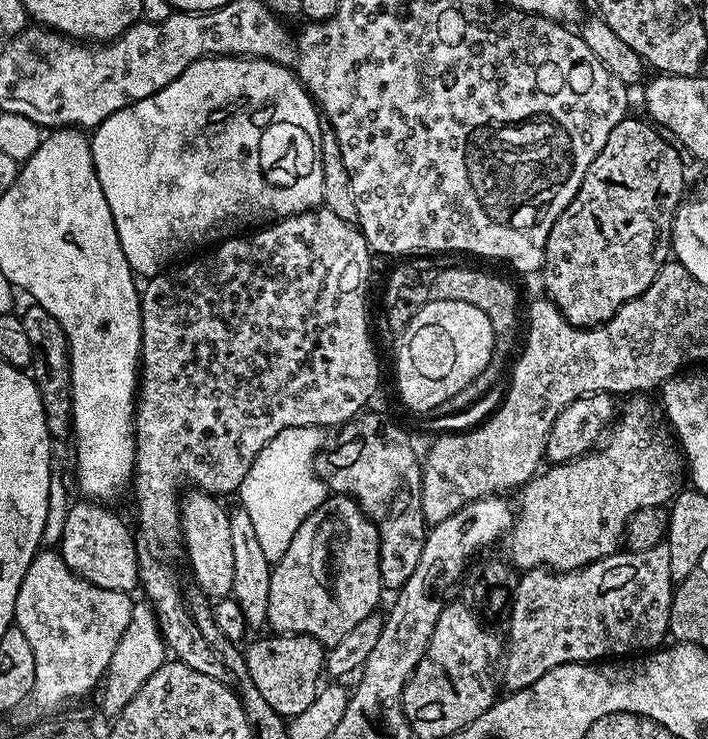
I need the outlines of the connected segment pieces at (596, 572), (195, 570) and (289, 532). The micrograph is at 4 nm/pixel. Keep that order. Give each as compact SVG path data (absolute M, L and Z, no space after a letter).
M661 542L656 544L653 548L645 552L617 550L612 556L596 560L593 564L587 564L586 567L579 568L573 572L554 572L546 568L529 568L521 576L524 577L517 582L516 592L514 588L510 596L510 613L512 612L512 617L508 620L508 636L506 632L506 643L502 648L502 667L498 672L499 683L503 687L505 684L505 689L508 692L517 692L534 682L538 682L538 678L542 678L542 674L546 674L563 664L596 662L601 657L624 658L632 653L647 654L659 649L665 643L666 637L668 636L668 619L670 618L670 606L672 605L672 594L674 591L674 581L670 574L670 550L668 549L667 543Z
M188 490L180 500L182 548L188 552L192 578L210 598L224 598L234 586L234 545L230 539L230 512L211 492Z
M284 428L254 458L250 474L241 482L238 495L239 507L250 514L258 542L266 553L269 562L275 562L286 554L290 538L306 522L309 514L326 498L326 489L320 477L316 475L316 455L322 450L320 444L325 433L318 428Z

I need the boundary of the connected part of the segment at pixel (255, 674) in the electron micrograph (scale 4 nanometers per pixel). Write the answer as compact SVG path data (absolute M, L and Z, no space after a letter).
M267 635L254 641L244 652L250 678L254 678L254 686L258 686L262 698L266 698L280 716L291 718L302 714L302 710L314 702L321 687L320 672L322 676L326 668L325 645L309 636Z

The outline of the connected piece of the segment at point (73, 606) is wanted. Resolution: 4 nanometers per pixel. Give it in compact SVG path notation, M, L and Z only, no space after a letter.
M41 550L36 553L18 590L14 621L15 627L26 634L26 639L34 650L34 690L30 697L34 711L42 712L38 714L59 713L63 704L86 695L92 687L95 689L103 681L110 666L110 658L114 658L114 646L118 646L122 630L130 626L133 603L133 597L129 593L94 586L86 582L83 576L71 572L59 551Z

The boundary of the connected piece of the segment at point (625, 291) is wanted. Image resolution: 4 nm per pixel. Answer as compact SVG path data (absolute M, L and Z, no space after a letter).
M625 118L610 130L610 138L606 138L606 146L602 146L594 162L590 162L578 194L562 210L546 238L542 269L544 288L548 291L545 293L574 326L596 328L605 324L622 305L646 291L661 266L669 263L672 223L686 196L683 159L681 149L647 119Z

